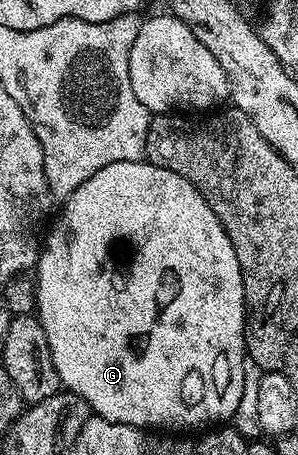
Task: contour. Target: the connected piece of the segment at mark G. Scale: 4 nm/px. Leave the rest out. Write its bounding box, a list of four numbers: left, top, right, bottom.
[35,160,247,432]

